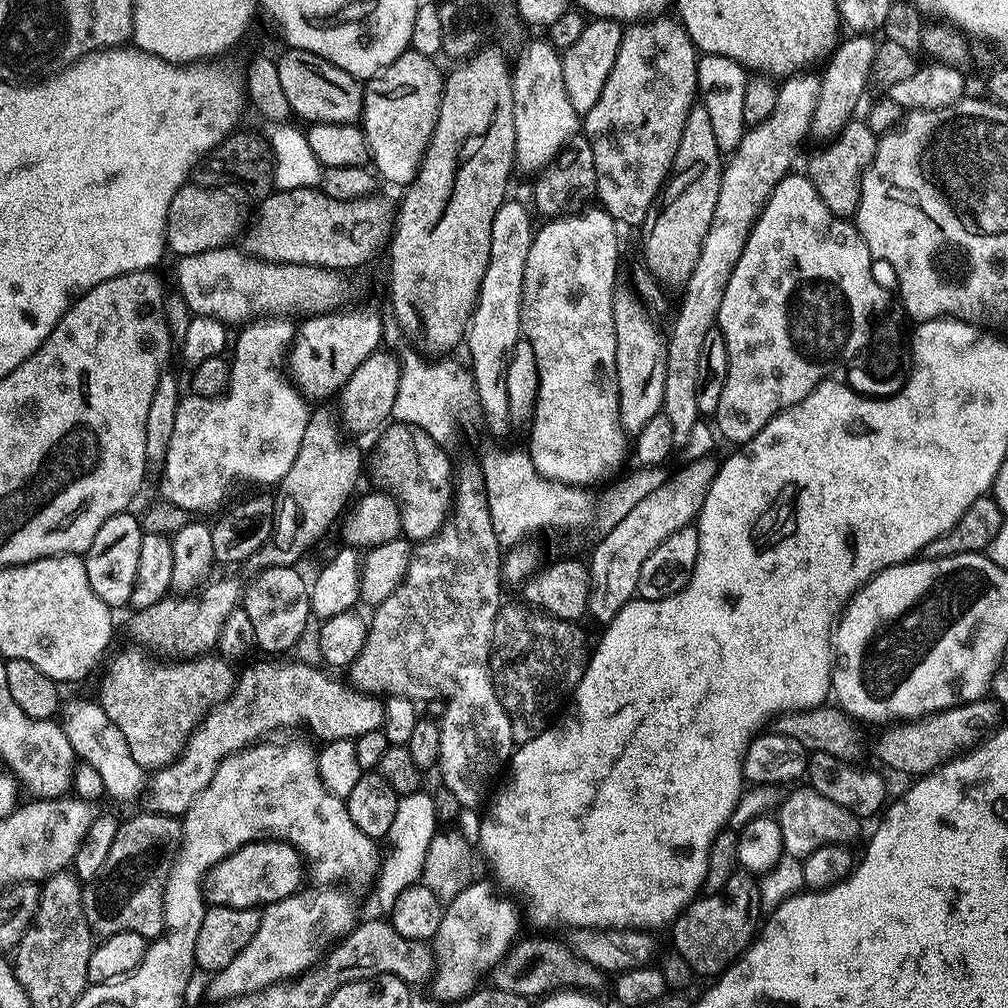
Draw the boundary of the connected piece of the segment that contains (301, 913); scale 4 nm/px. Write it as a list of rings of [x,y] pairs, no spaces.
[[[340,886],[315,887],[310,889],[309,892],[301,890],[293,896],[282,898],[278,902],[267,905],[261,911],[258,934],[254,934],[254,938],[250,938],[250,946],[246,946],[246,950],[242,950],[242,954],[238,954],[238,958],[234,958],[230,962],[230,966],[226,966],[220,972],[215,973],[214,979],[211,981],[210,992],[216,995],[215,999],[217,1001],[228,1000],[231,996],[250,994],[254,990],[262,990],[279,980],[291,980],[293,976],[298,976],[301,972],[308,971],[317,963],[316,935],[319,934],[320,927],[331,916],[350,915],[356,908],[356,900],[350,893],[343,892]]]

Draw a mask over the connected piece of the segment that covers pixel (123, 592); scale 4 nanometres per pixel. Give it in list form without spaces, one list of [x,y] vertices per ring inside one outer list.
[[[126,511],[114,514],[114,518],[106,518],[98,534],[94,534],[94,542],[90,542],[88,551],[82,556],[86,578],[90,578],[94,594],[113,610],[119,610],[131,601],[134,578],[138,578],[138,549],[142,546],[145,531],[140,527],[139,519],[132,515],[131,511]]]

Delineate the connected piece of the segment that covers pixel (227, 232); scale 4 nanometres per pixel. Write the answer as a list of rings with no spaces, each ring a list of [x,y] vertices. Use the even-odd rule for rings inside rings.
[[[195,182],[183,184],[178,194],[174,194],[174,202],[170,202],[164,238],[167,251],[176,252],[177,257],[197,256],[199,252],[225,247],[241,231],[240,208],[235,198],[216,188],[220,186],[204,187],[208,188],[199,188]]]

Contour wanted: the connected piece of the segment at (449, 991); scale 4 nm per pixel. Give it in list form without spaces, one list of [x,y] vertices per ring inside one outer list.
[[[489,880],[465,883],[447,901],[442,926],[438,926],[438,934],[434,938],[437,969],[430,982],[430,989],[440,1000],[455,1002],[477,991],[481,983],[480,973],[499,962],[521,935],[520,912],[511,900],[513,897],[500,896],[501,889]]]

